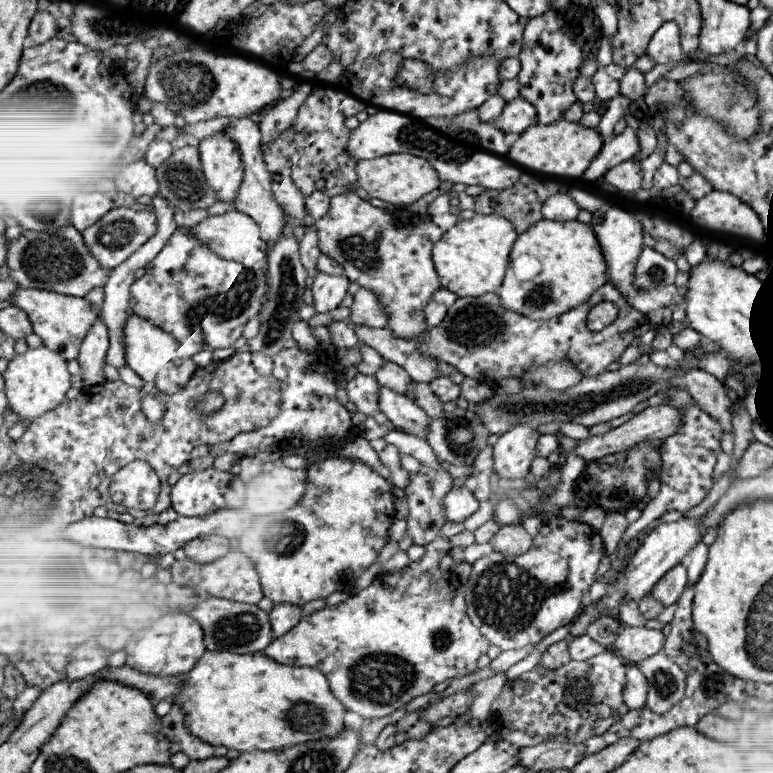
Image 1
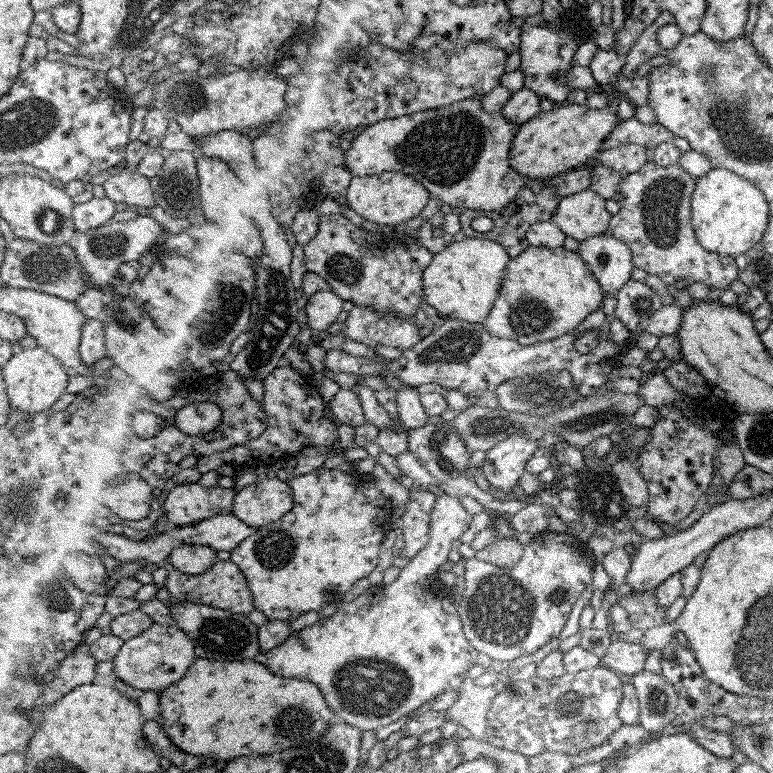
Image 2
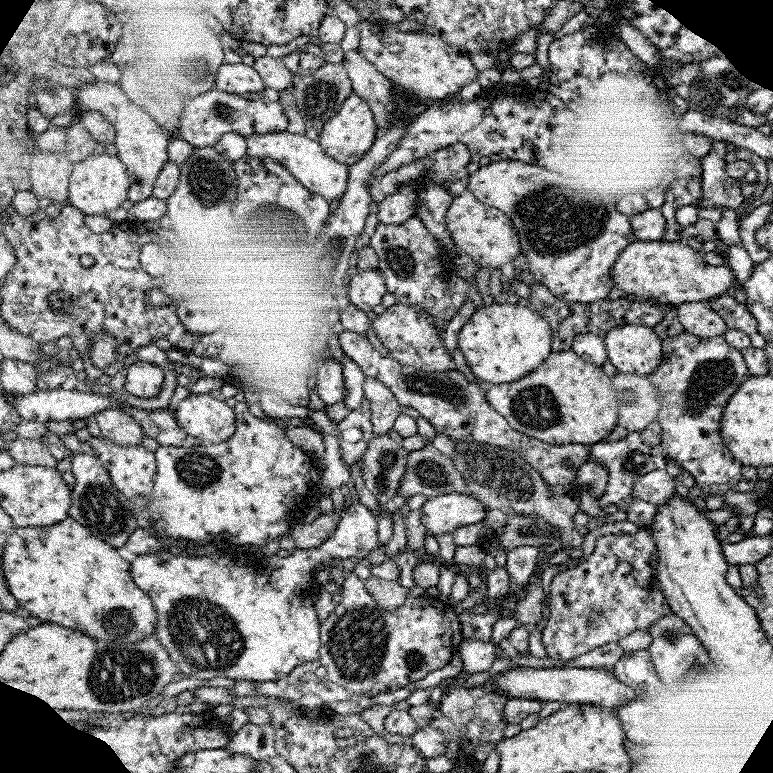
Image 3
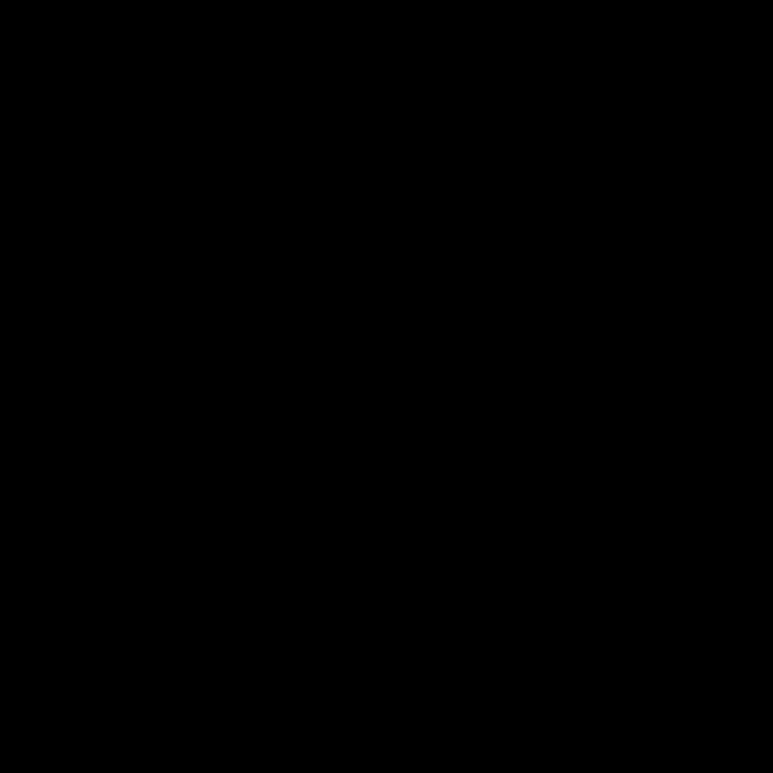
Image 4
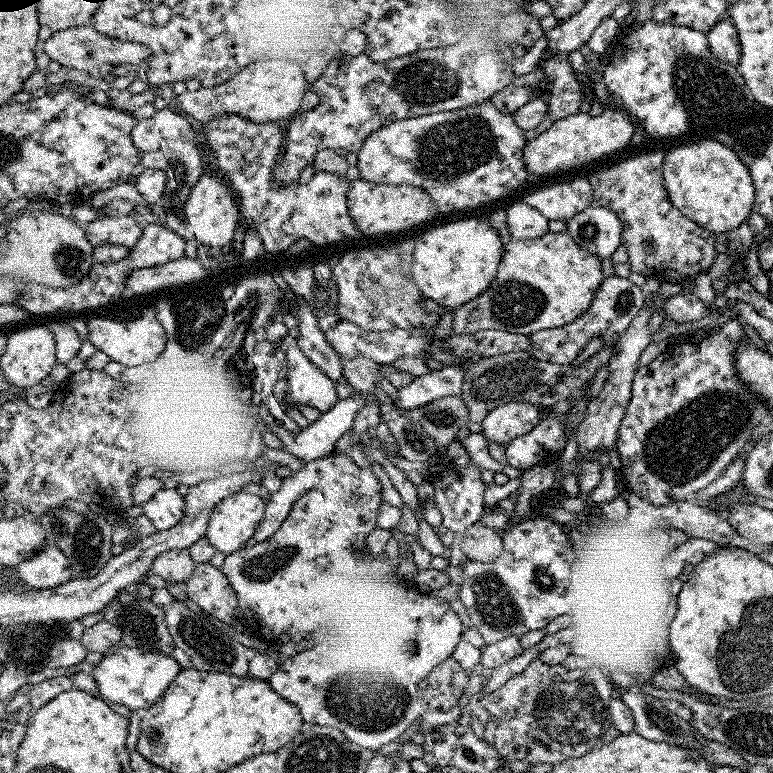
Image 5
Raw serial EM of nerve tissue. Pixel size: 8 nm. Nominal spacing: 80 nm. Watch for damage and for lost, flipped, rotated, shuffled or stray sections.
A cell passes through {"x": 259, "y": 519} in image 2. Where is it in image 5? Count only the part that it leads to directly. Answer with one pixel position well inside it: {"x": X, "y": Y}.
{"x": 233, "y": 523}

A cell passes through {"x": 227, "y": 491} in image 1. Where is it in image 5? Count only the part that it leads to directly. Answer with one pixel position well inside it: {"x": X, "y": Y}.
{"x": 170, "y": 507}

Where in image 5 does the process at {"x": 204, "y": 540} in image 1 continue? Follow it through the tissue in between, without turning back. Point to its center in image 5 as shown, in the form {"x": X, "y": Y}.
{"x": 175, "y": 567}

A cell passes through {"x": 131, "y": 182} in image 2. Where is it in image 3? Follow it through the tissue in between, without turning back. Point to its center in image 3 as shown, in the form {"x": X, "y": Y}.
{"x": 273, "y": 72}

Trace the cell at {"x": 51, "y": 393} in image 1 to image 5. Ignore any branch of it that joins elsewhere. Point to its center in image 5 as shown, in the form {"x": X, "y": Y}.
{"x": 32, "y": 355}

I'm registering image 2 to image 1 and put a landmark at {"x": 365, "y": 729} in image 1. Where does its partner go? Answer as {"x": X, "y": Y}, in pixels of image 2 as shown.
{"x": 360, "y": 738}

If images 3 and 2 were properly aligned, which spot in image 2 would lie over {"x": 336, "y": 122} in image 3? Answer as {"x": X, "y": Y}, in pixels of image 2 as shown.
{"x": 200, "y": 197}

